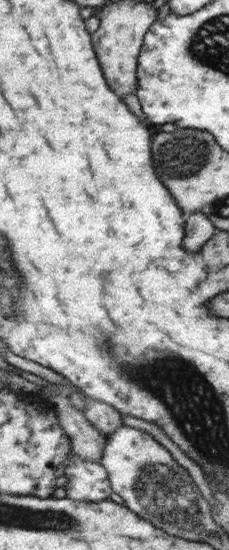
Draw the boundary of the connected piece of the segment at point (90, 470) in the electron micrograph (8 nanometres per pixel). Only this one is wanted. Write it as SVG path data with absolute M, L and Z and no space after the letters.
M68 454L62 464L65 466L62 476L67 478L62 488L67 498L93 503L109 499L111 487L105 469L99 463Z

